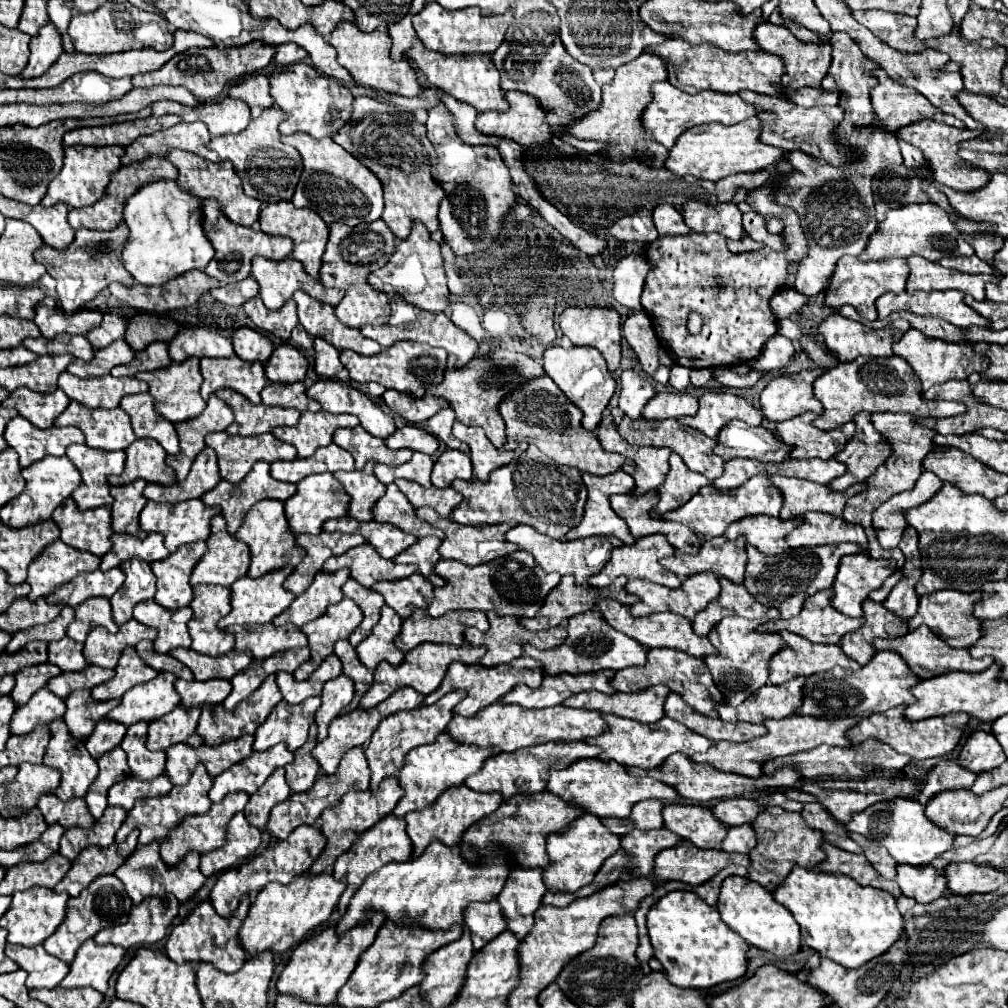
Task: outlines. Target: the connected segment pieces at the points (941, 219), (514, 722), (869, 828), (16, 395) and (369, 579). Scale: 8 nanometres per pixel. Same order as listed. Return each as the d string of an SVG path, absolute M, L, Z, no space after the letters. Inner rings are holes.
M923 203L923 205L905 205L891 209L887 219L879 223L879 231L875 231L869 239L869 245L861 253L859 259L863 261L883 261L893 257L911 257L921 255L929 261L939 261L943 257L957 257L957 255L973 255L973 247L965 241L965 237L955 229L947 211L939 205Z
M499 701L481 709L477 715L469 719L455 715L447 727L449 735L459 743L473 743L479 747L499 747L501 751L515 751L547 741L581 741L587 737L597 737L605 729L609 727L601 719L599 711L571 709L565 705L555 705L551 709L523 709L517 703L505 705Z
M897 797L891 801L881 801L873 807L867 807L865 811L859 811L845 825L845 829L861 833L869 841L881 843L897 863L909 863L915 867L927 865L941 853L949 851L953 847L953 837L955 837L955 835L947 833L945 829L939 829L937 825L933 825L925 817L923 807L915 799L903 799L903 797Z
M19 387L9 393L9 397L3 401L5 407L17 409L19 415L29 419L35 427L51 427L59 413L65 411L69 405L69 397L57 389L53 393L37 393L27 387Z
M371 543L357 545L325 563L327 571L337 571L341 567L349 567L351 577L363 587L373 587L377 581L397 581L417 571L417 565L397 565L389 559L381 559Z

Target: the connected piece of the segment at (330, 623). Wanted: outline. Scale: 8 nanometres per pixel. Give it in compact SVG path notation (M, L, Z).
M345 597L341 603L329 605L319 619L305 623L301 629L309 639L311 659L295 671L295 677L301 681L307 679L321 665L321 661L333 653L333 645L339 639L347 639L357 629L361 619L363 611L357 603L351 603L351 599Z

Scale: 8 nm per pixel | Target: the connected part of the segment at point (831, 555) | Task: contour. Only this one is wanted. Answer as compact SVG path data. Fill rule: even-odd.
M853 543L821 545L821 547L799 547L785 555L761 555L755 547L747 547L747 571L745 587L763 605L779 609L783 619L795 617L803 609L803 601L821 589L831 589L837 575L837 567L843 555L861 551Z

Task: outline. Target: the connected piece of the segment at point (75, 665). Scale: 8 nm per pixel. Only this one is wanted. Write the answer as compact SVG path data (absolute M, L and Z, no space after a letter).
M67 635L59 641L49 643L49 663L57 665L61 671L81 671L87 667L83 655L83 643L73 643Z

